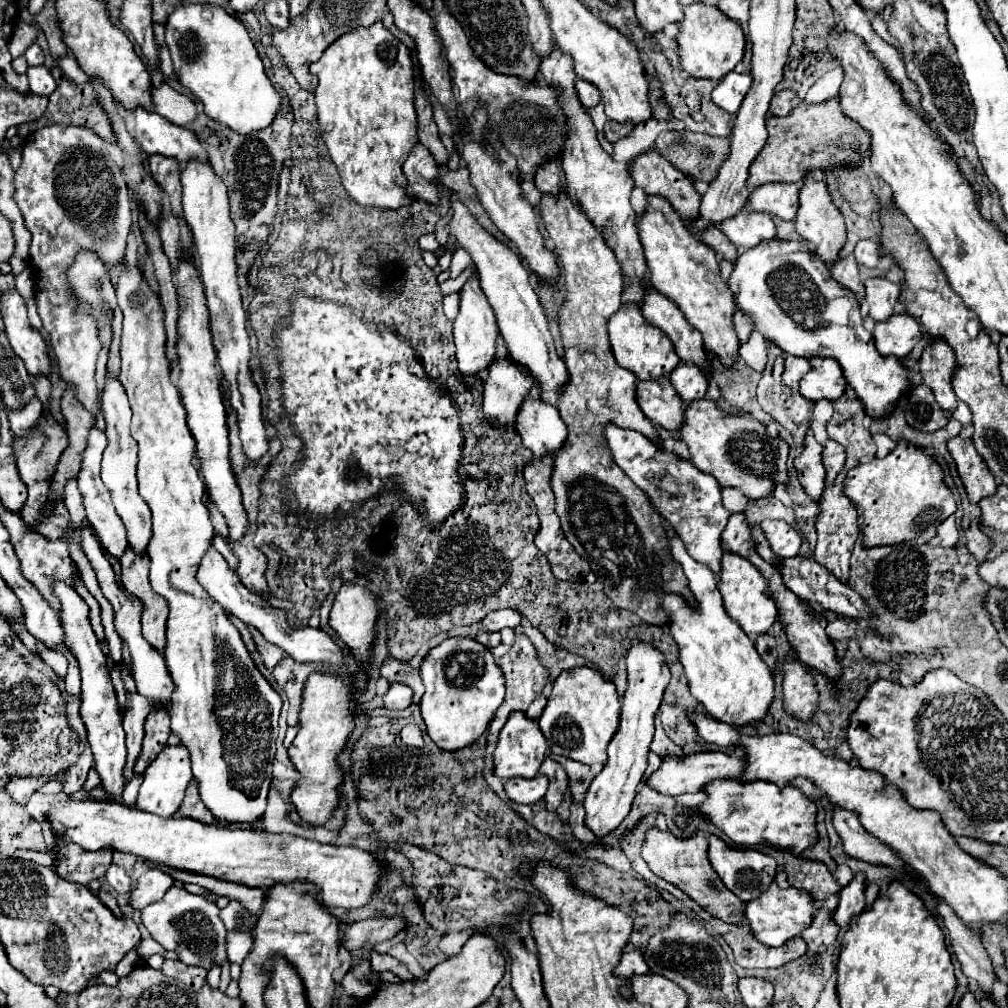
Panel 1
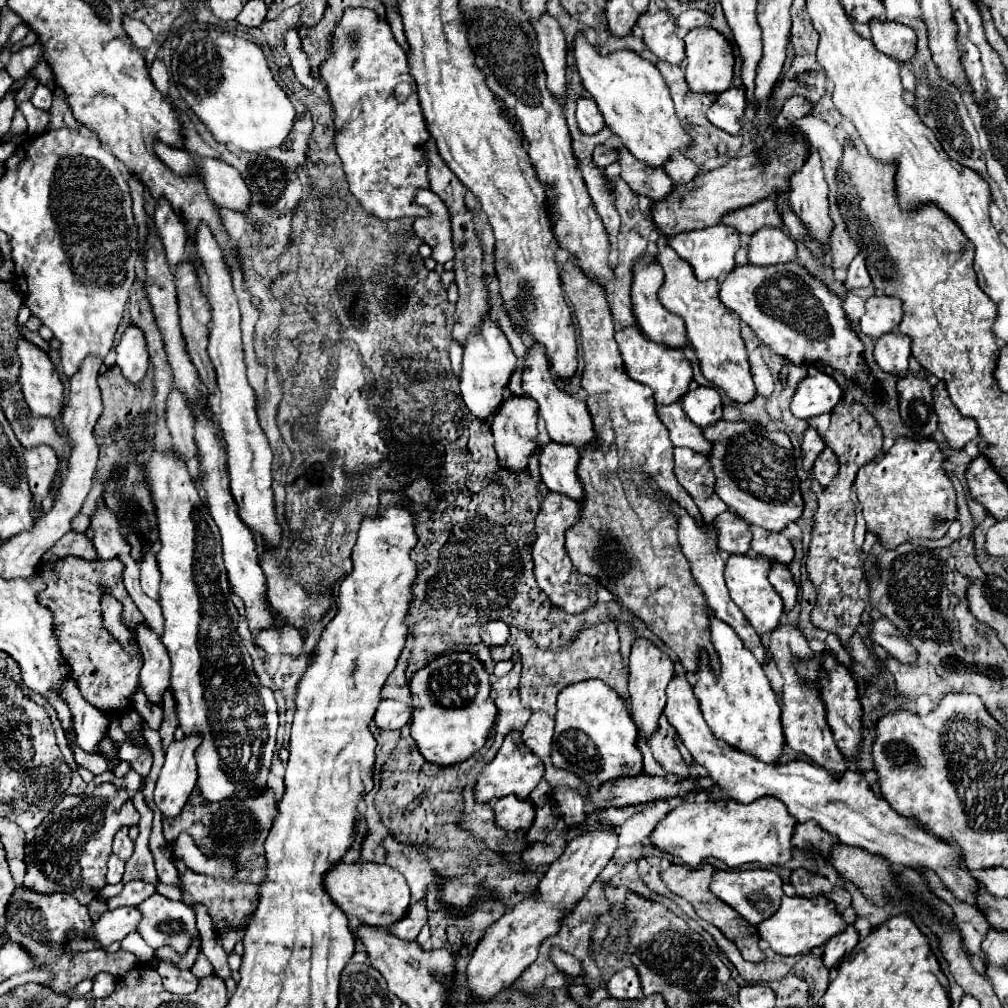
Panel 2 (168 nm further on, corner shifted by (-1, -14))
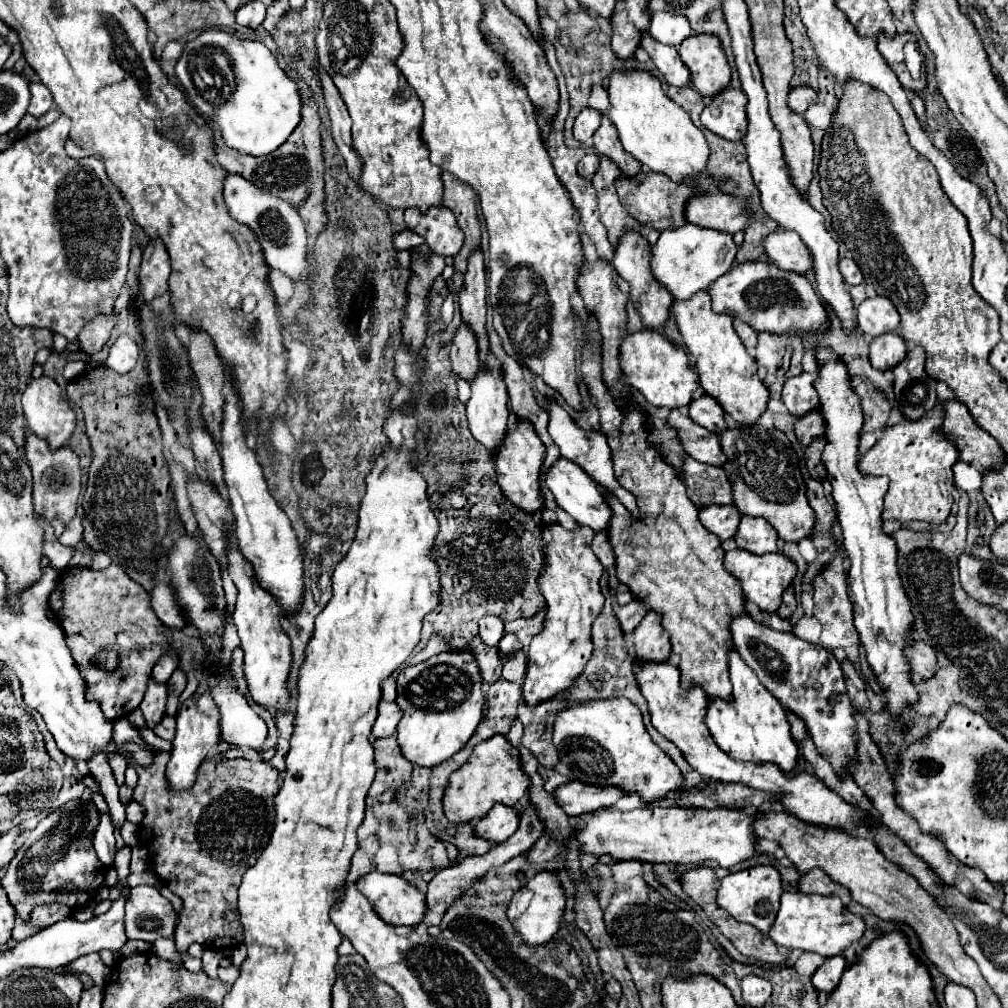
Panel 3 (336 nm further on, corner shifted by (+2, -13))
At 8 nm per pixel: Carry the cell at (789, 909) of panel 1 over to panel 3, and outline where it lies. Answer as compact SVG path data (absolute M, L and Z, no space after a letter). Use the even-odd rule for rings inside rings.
M785 892L781 896L781 908L777 918L769 930L769 938L777 946L785 946L789 950L799 948L805 952L815 952L825 958L841 954L851 942L859 940L865 932L863 918L859 922L857 916L849 914L837 896L817 896L803 892Z

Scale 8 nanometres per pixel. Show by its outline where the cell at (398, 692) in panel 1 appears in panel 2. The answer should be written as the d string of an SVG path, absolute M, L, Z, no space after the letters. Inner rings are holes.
M448 653L416 671L408 683L412 707L402 701L382 699L374 715L378 729L402 729L410 717L410 735L424 759L436 765L466 761L484 743L496 719L496 705L490 697L490 681L484 665L470 653Z

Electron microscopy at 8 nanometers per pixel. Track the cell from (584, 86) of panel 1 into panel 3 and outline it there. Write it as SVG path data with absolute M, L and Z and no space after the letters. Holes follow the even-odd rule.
M583 108L575 118L575 126L573 126L575 140L579 140L581 144L591 144L591 138L601 126L601 120L603 120L603 114L599 110Z

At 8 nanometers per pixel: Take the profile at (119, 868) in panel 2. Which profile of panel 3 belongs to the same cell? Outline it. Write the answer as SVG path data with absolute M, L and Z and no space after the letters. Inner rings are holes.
M101 814L101 822L97 826L97 834L95 834L95 852L99 856L99 860L103 862L103 866L111 868L113 866L113 858L117 852L115 846L115 836L113 836L113 824L109 822L109 814Z

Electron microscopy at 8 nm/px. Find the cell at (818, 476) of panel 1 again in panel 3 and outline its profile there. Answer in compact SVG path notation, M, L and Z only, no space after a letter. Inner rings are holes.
M819 410L813 414L807 414L805 418L799 418L795 424L795 436L801 444L811 444L815 438L823 438L825 430L827 430L825 418Z

